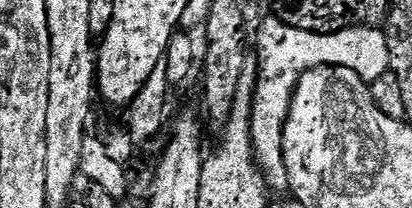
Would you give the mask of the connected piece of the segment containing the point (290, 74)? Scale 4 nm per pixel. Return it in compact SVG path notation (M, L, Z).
M270 16L258 30L255 98L252 102L252 153L271 191L289 191L289 172L285 166L284 128L299 76L312 68L351 68L369 84L390 70L391 49L383 31L365 26L344 26L323 33L304 31L276 16Z

